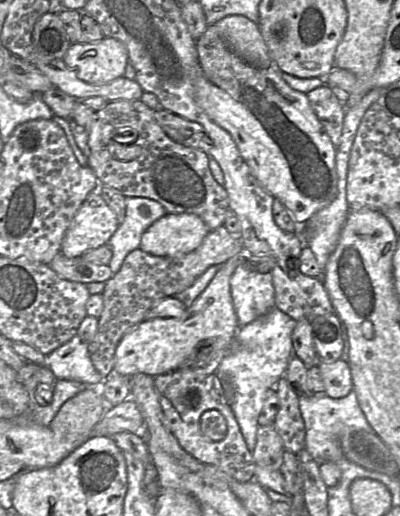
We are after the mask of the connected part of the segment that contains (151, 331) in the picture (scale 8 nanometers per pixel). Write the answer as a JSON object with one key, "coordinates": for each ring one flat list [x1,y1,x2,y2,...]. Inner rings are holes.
{"coordinates":[[243,251,223,263,204,291,180,317,143,320,125,333,116,347,112,370,128,377,138,373,155,377,177,370,205,340,234,340,239,328,230,293,230,278,246,255]]}

